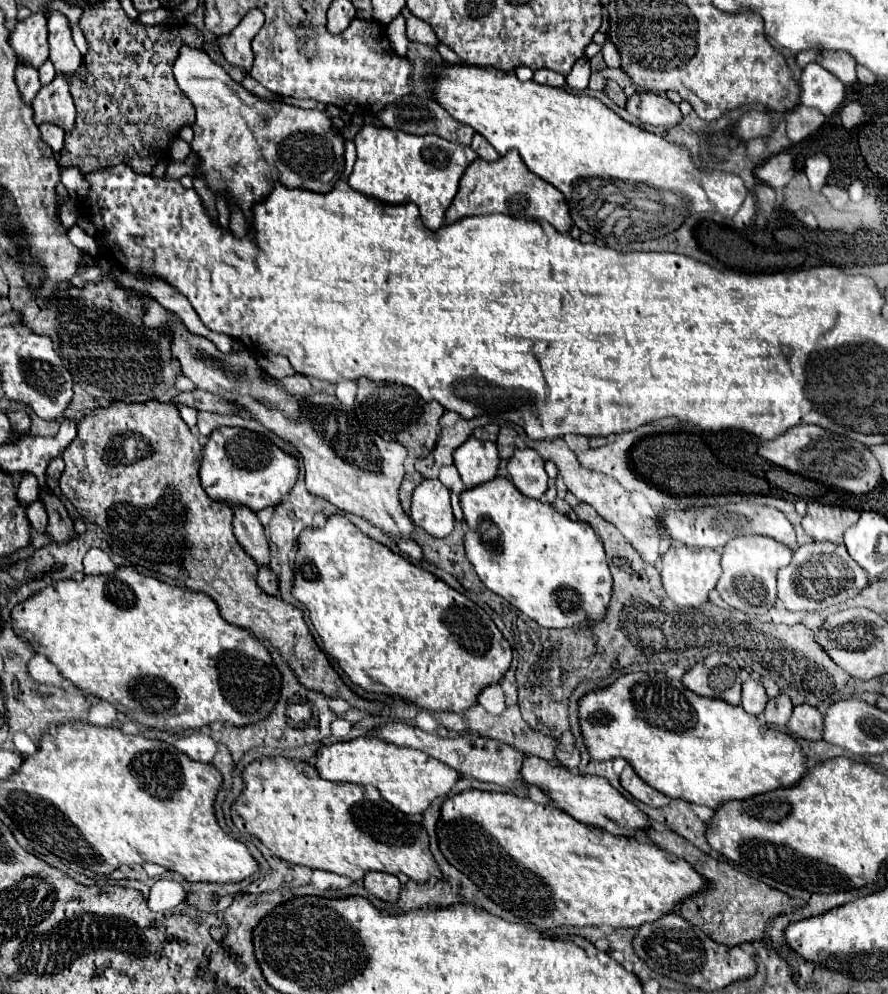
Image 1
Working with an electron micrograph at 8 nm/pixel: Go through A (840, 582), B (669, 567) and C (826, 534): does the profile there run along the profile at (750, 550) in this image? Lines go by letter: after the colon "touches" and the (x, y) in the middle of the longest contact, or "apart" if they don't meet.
A: touches (777, 575)
B: touches (720, 575)
C: apart

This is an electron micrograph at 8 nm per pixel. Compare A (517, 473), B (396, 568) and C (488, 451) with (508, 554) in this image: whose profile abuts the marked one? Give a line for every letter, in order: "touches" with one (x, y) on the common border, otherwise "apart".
A: touches (522, 492)
B: apart
C: touches (481, 483)

